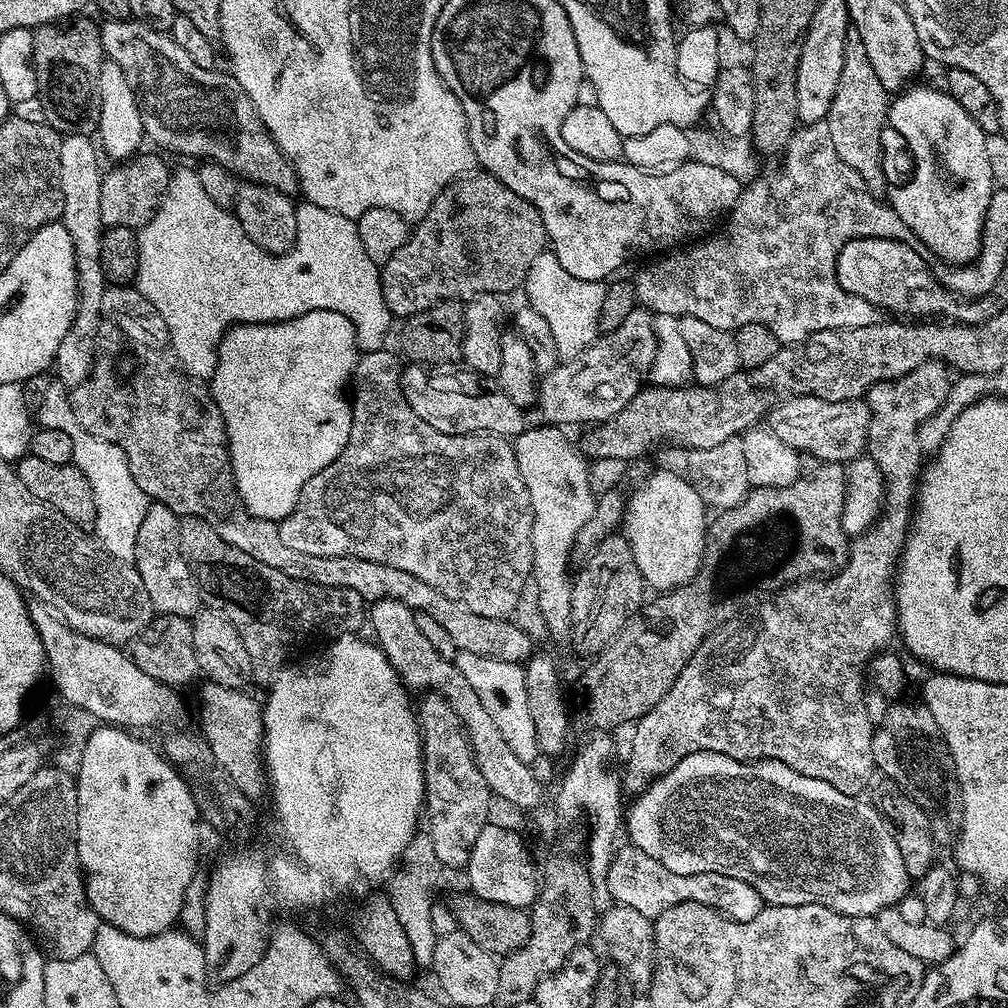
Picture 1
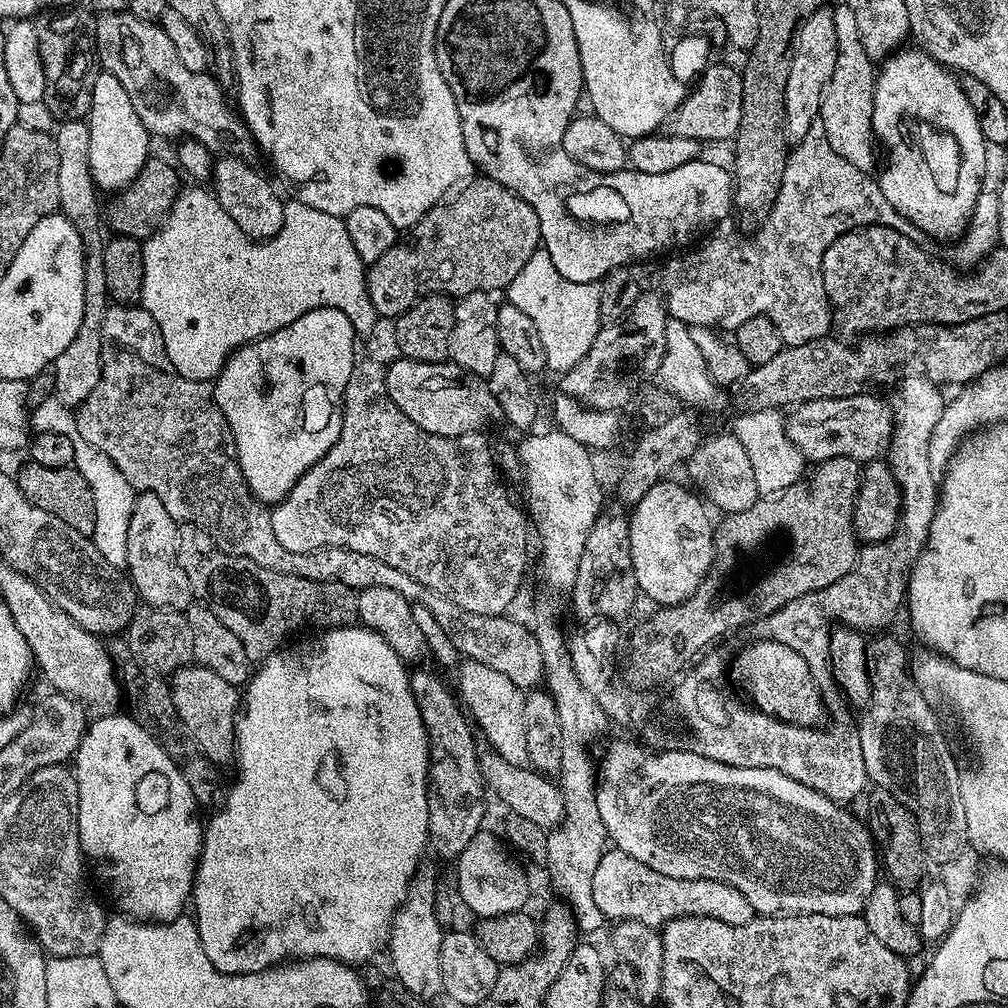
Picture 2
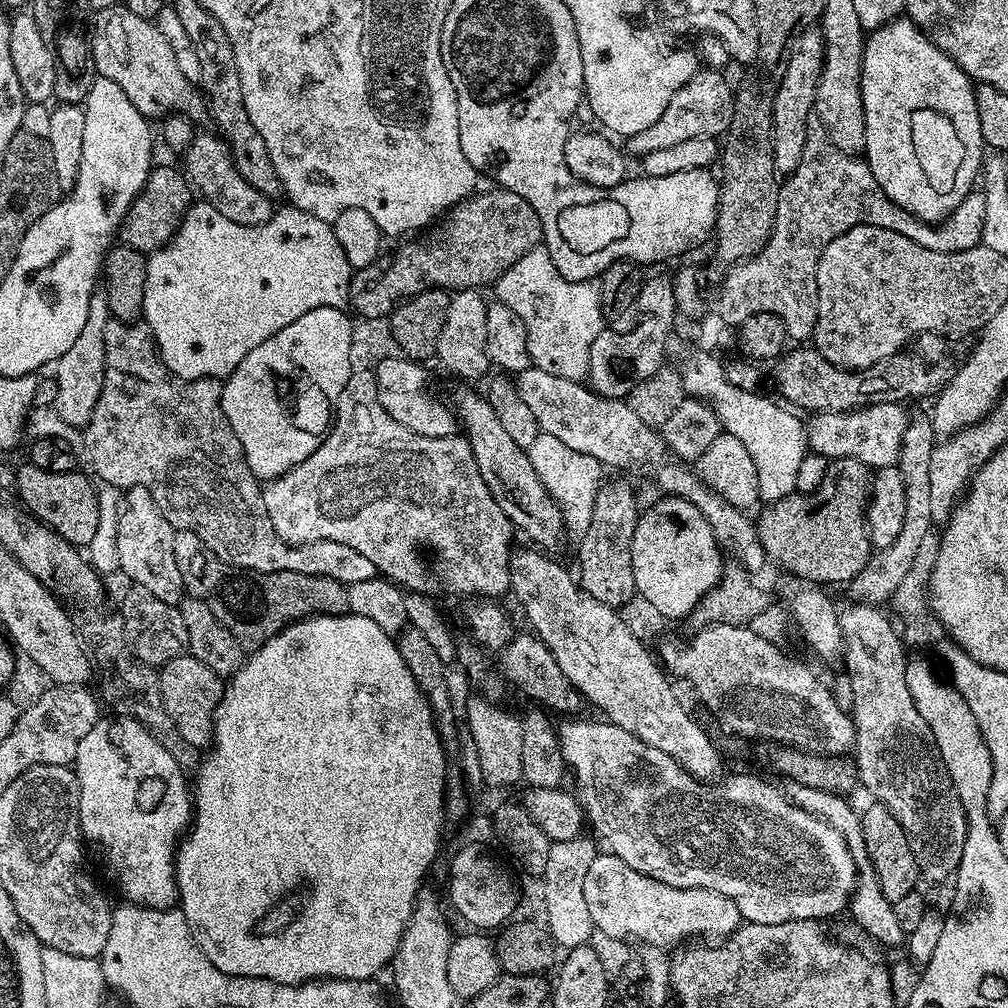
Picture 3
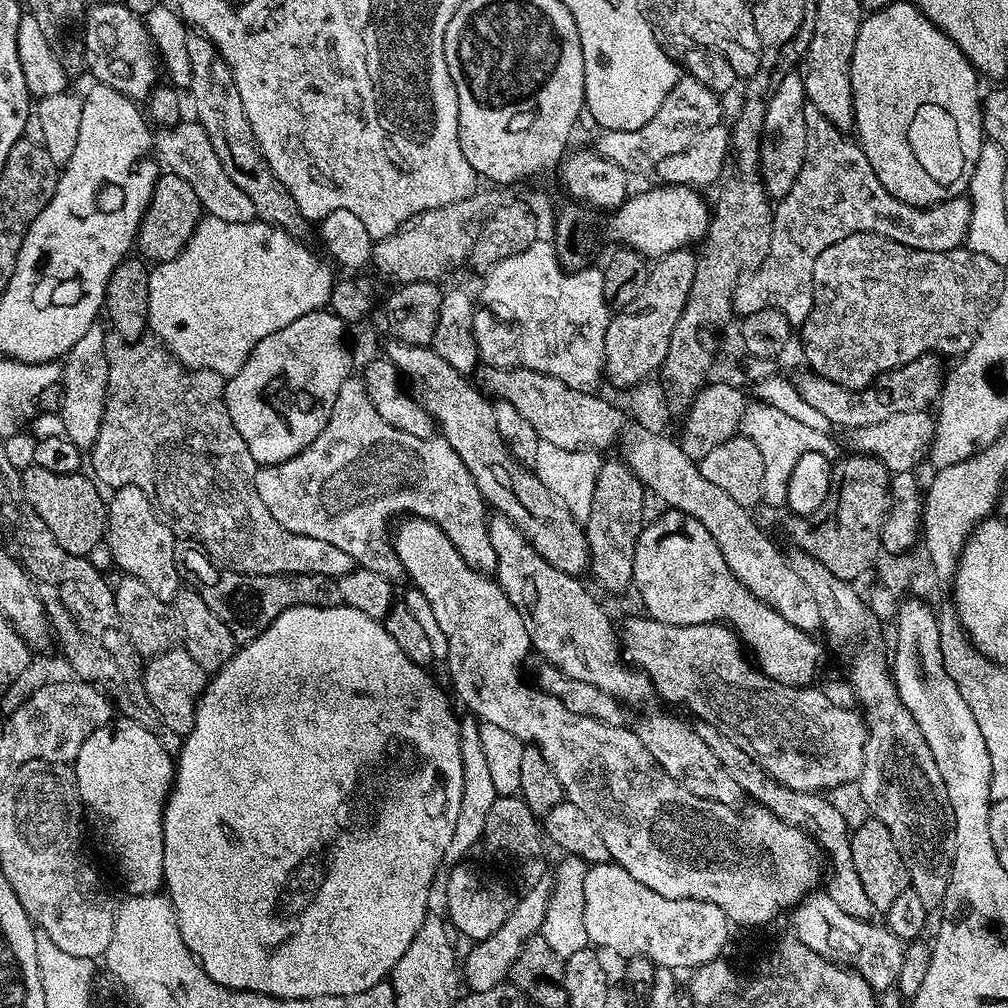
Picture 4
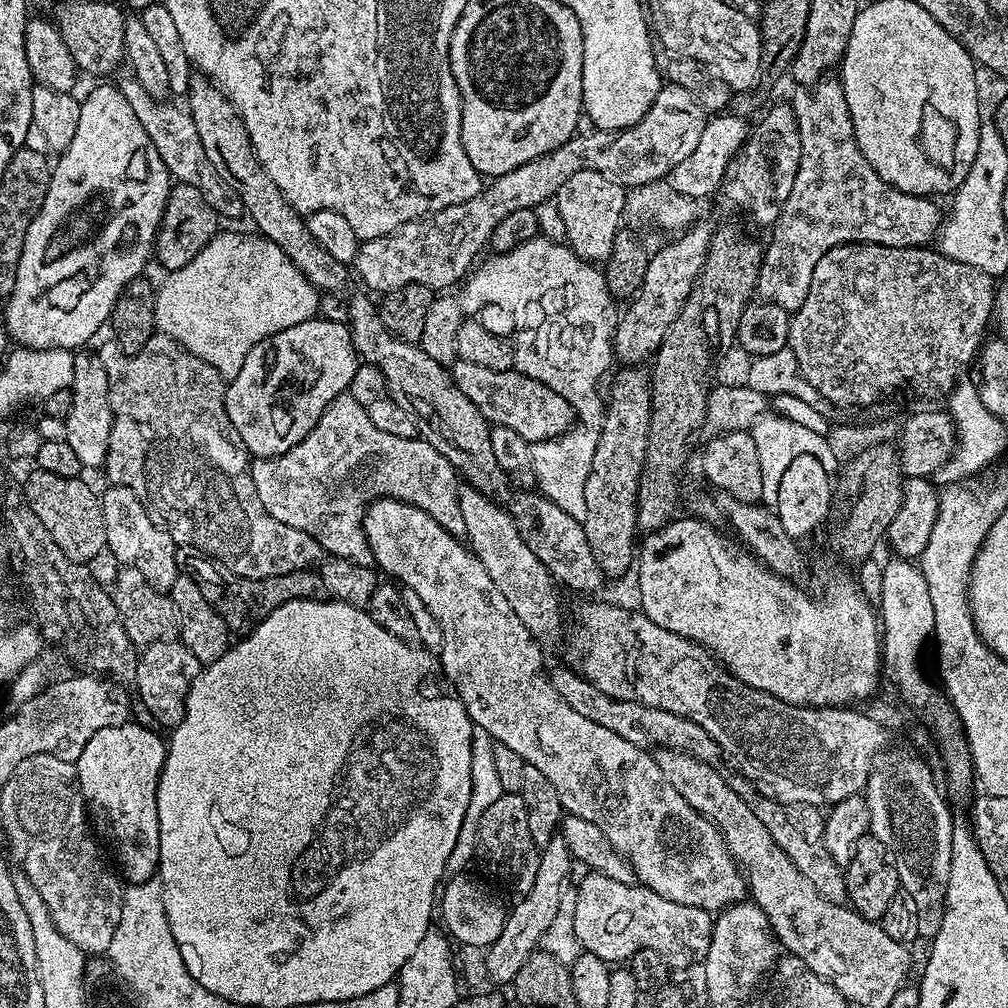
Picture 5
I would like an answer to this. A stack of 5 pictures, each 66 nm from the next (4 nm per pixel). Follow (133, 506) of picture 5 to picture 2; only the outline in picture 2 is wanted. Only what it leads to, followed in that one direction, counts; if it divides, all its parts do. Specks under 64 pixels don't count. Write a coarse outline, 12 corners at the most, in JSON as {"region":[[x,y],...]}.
{"region":[[141,491],[126,530],[127,575],[149,608],[187,609],[178,522]]}

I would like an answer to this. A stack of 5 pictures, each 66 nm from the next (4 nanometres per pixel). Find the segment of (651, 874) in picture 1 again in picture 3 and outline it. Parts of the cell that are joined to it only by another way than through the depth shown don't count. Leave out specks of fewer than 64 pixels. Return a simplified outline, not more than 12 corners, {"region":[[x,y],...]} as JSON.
{"region":[[611,854],[586,873],[595,931],[671,949],[668,936],[727,938],[726,895],[671,888]]}

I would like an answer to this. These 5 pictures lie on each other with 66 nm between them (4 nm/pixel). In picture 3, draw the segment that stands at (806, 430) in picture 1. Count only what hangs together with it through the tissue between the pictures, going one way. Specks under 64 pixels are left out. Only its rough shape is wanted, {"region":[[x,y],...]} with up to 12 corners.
{"region":[[872,402],[807,421],[815,455],[870,470],[900,456],[910,415]]}

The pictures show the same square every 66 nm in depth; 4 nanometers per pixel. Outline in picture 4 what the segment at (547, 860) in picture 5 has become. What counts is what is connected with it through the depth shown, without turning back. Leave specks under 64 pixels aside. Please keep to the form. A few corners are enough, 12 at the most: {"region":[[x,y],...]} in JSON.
{"region":[[539,880],[494,934],[463,957],[481,992],[505,983],[546,918],[552,880]]}

